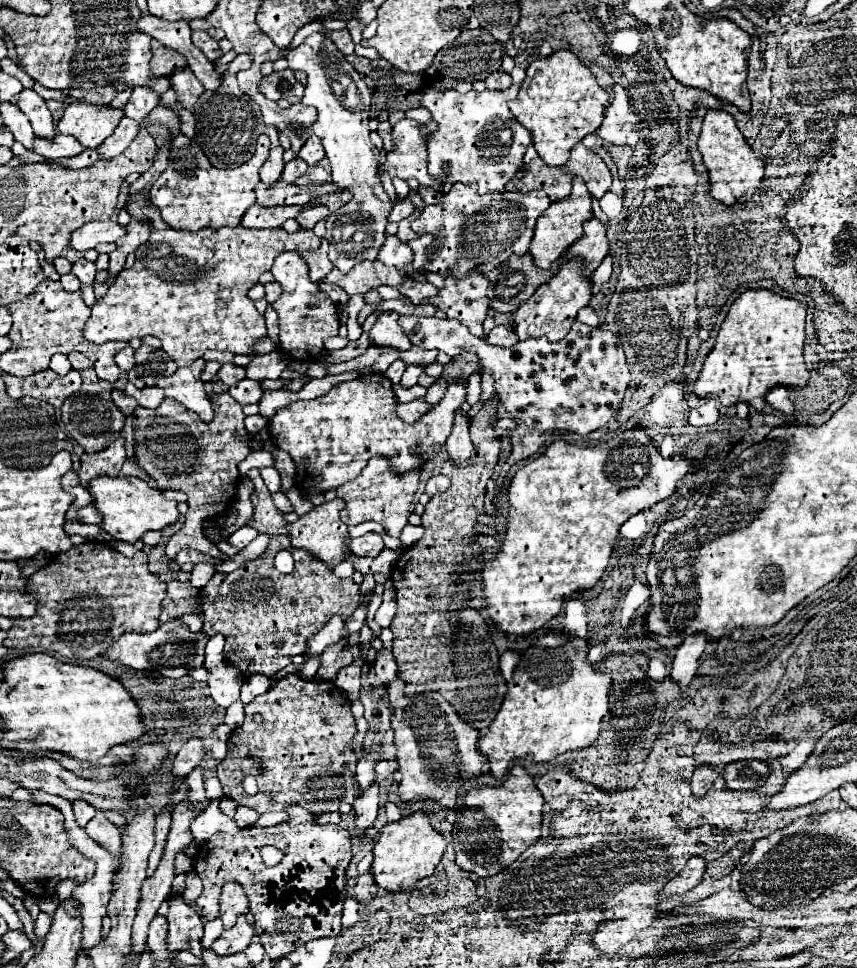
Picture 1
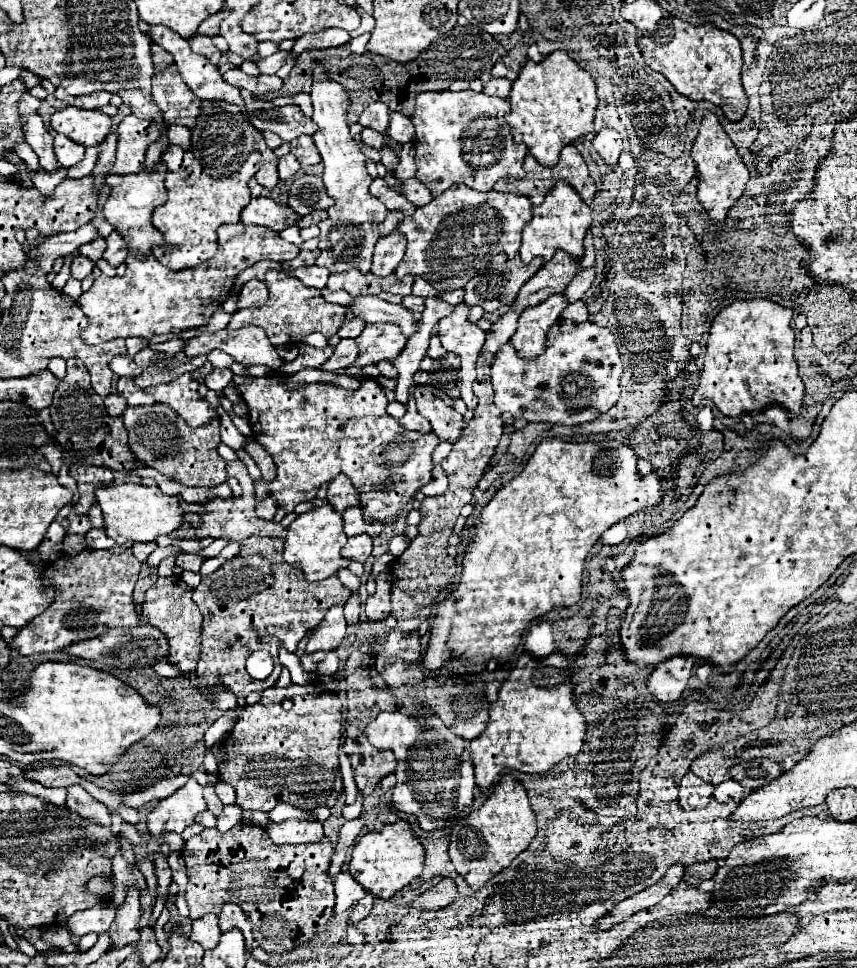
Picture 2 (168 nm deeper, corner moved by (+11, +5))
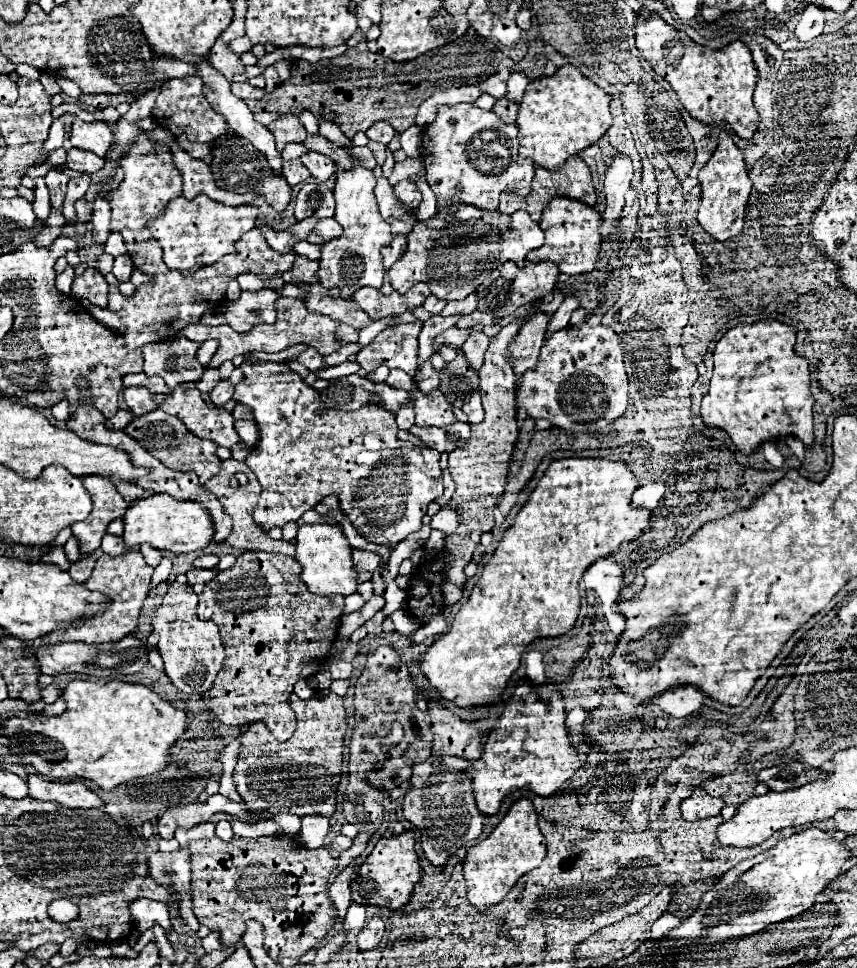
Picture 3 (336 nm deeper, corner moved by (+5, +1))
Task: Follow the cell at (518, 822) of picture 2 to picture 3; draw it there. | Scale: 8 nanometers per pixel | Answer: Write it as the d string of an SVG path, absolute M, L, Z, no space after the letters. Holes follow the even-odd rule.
M522 797L512 803L504 819L492 829L492 833L484 841L468 847L466 859L462 863L468 887L468 901L478 911L484 911L488 905L502 901L504 895L512 889L512 885L518 881L518 877L536 869L542 863L544 855L546 855L546 839L538 827L538 813L532 801Z

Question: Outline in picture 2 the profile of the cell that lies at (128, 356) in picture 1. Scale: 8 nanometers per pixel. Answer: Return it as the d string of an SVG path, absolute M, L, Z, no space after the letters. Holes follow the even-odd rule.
M114 357L114 361L110 361L110 369L114 375L130 377L130 379L142 373L142 367L138 367L130 357Z

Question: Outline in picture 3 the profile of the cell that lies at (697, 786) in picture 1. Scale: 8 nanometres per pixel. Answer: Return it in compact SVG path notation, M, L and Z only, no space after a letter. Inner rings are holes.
M702 787L696 789L688 799L680 803L680 811L686 821L698 821L704 817L718 815L722 807L724 807L724 801L720 801L720 797L708 795Z

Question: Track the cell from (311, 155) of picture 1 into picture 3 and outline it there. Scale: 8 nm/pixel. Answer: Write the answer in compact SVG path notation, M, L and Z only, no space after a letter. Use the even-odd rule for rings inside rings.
M308 151L300 157L300 161L308 167L308 171L312 173L312 177L326 181L332 173L334 173L334 161L328 155L316 153L316 151Z

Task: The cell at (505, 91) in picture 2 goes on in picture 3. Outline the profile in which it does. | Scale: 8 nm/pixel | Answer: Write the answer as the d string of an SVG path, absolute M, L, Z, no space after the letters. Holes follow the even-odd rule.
M508 97L496 99L492 111L504 121L504 123L516 123L516 113L518 113L518 103L510 101Z

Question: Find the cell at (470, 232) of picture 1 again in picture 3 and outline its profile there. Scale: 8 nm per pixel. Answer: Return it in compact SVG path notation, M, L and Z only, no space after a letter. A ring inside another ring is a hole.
M458 205L458 211L438 211L428 221L418 221L408 233L408 247L390 267L394 291L406 293L414 283L428 283L432 295L452 301L474 293L478 285L502 263L514 261L524 265L526 253L544 245L544 231L526 211L504 215L500 211Z

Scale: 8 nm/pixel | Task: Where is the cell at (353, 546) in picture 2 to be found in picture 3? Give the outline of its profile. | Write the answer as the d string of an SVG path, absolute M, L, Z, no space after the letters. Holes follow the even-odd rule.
M352 549L352 561L354 561L356 571L374 571L380 565L382 557L378 553L372 553L372 551Z

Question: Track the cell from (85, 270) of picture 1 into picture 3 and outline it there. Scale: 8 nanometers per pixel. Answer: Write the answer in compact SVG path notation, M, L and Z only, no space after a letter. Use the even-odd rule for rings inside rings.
M88 267L80 277L74 279L72 283L72 295L74 297L88 297L94 305L106 307L108 303L108 283L102 277L100 271Z

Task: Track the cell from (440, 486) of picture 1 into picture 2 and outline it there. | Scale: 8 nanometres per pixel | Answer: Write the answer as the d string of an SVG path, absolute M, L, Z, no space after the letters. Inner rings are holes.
M436 465L436 467L434 467L434 477L432 477L432 481L430 481L430 485L424 485L424 487L422 487L422 493L424 493L426 497L436 497L436 495L442 495L442 493L446 491L446 487L448 487L448 477L446 477L444 469L442 469L440 465Z

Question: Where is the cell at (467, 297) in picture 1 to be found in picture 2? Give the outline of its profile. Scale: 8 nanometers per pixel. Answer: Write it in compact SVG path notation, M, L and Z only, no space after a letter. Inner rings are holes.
M464 303L456 305L454 313L438 323L436 331L442 341L442 347L446 351L454 351L462 359L462 367L459 370L460 397L466 403L466 407L474 411L478 399L472 391L472 383L476 379L476 359L484 345L486 333L478 329L478 325L468 323L468 313L470 313L468 305Z

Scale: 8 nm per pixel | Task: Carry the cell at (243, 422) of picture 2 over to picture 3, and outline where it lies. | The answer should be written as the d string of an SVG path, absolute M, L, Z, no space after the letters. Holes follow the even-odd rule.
M178 385L168 395L162 395L158 407L180 417L188 431L192 431L196 437L210 439L228 449L238 443L238 433L234 429L230 411L224 407L208 407L194 385Z

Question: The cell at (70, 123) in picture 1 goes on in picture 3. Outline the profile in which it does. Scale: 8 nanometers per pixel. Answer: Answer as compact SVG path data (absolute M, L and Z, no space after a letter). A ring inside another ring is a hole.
M74 119L70 131L70 143L72 147L92 151L98 157L106 157L106 151L112 145L112 131L104 121L84 123L80 119Z

